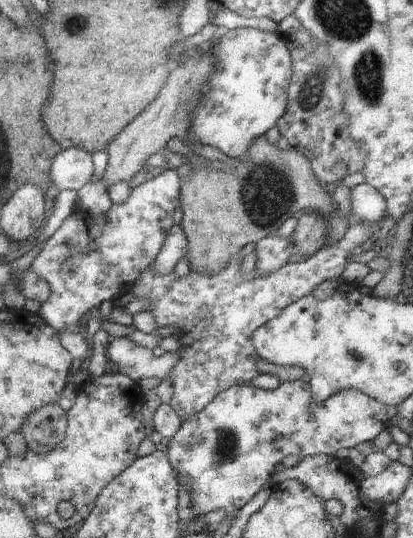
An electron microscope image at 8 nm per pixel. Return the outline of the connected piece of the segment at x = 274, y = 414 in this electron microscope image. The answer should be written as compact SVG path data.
M300 379L283 382L274 390L263 390L251 385L243 386L235 384L233 387L221 392L203 411L200 411L199 414L192 415L192 418L187 418L182 422L181 429L169 440L167 455L178 476L178 483L188 491L190 501L194 504L192 517L195 519L197 517L203 517L203 515L207 515L207 513L219 511L219 509L222 509L227 514L234 514L239 511L239 509L243 509L265 485L273 484L273 469L275 469L287 455L301 455L301 457L304 458L319 454L334 454L337 453L339 449L343 449L343 447L351 449L351 447L355 447L355 445L367 443L367 441L375 439L381 431L385 431L385 429L389 427L390 418L387 406L357 388L339 391L338 394L332 395L326 402L321 404L317 399L314 399L312 395L312 384Z

